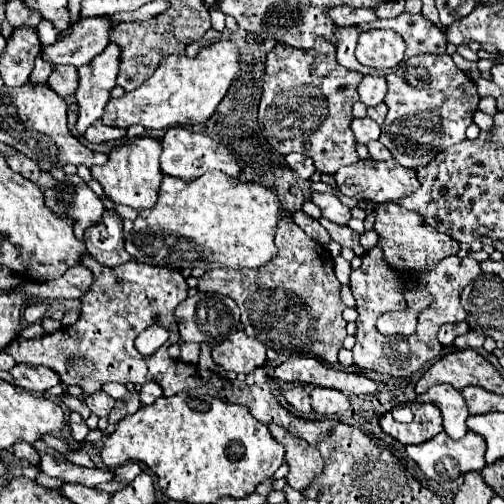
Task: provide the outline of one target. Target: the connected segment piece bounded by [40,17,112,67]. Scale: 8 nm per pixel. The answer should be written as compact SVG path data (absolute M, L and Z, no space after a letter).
M90 17L90 19L80 19L72 27L72 33L68 37L56 39L54 45L42 45L42 59L50 63L62 63L62 65L86 65L96 57L110 41L108 33L112 29L112 23L102 19L102 17Z

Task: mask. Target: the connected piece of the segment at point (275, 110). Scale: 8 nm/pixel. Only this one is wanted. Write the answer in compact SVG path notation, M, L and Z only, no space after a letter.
M316 41L308 51L276 45L266 55L262 101L258 107L258 123L264 139L280 155L288 155L284 153L284 141L290 141L292 153L312 157L320 173L332 175L344 165L354 165L360 157L350 123L354 119L352 105L358 101L356 89L362 77L362 73L338 65L336 49L328 41Z

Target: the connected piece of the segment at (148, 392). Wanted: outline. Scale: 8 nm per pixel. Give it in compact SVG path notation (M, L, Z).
M146 383L144 387L142 387L142 391L140 391L140 399L142 399L142 405L150 405L150 403L154 403L158 397L162 395L162 387L158 385L158 383Z

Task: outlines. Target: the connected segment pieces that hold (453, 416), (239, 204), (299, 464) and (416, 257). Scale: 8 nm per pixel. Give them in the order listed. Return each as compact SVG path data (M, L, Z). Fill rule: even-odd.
M446 383L436 385L436 387L428 389L424 395L418 395L416 401L432 403L440 409L442 425L444 425L444 431L450 439L460 439L466 435L466 431L468 431L466 401L464 401L462 393L456 391L452 385L446 385Z
M220 171L204 173L192 183L186 183L176 177L164 177L156 205L138 213L134 221L134 231L126 237L126 251L132 255L134 261L180 271L194 267L258 269L278 253L274 245L274 233L280 221L280 209L282 203L272 189L254 181L240 181L236 177L228 177Z
M268 425L272 437L284 445L286 449L286 463L288 463L288 475L286 475L286 481L290 487L302 491L310 485L312 477L320 475L322 473L322 457L318 453L316 447L308 445L304 439L284 431L282 427L278 425Z
M378 205L376 207L378 219L382 217L382 223L374 225L374 231L378 233L378 247L384 253L384 261L392 265L392 269L400 269L400 273L416 273L420 269L428 271L436 261L442 261L448 255L456 255L460 249L458 241L452 241L446 233L440 233L432 229L418 213L412 213L398 205Z

